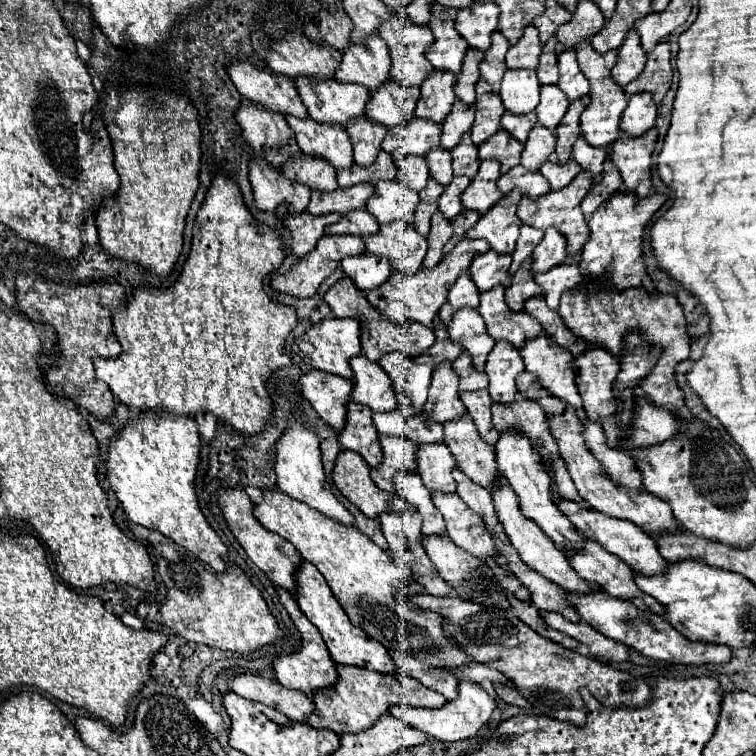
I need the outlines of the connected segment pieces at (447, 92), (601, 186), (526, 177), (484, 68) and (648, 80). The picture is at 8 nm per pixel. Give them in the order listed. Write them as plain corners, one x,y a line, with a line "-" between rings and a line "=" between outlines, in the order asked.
434,70
428,76
428,80
424,80
424,84
420,86
422,96
418,100
414,116
442,124
446,116
450,114
450,108
454,106
454,100
456,100
452,90
454,82
456,82
454,74
=
610,162
604,164
602,176
604,176
604,178
590,188
590,192
584,196
584,200
582,200
582,204
580,204
580,208
582,208
582,212
584,212
586,218
590,218
592,212
594,212
600,204
604,204
606,200
610,200
610,198
618,192
618,188
620,188
620,184
622,184
622,178
618,176
618,170
616,170
614,164
610,164
=
516,166
508,174
502,174
498,180
498,188
502,194
510,194
514,188
518,188
522,194
526,194
532,200
550,192
550,184
544,180
540,172
530,172
522,166
=
496,30
492,36
492,46
490,50
484,54
484,60
480,64
480,76
494,88
494,92
500,90
500,80
506,72
504,66
504,56
508,52
508,40
=
666,42
658,44
658,48
654,48
654,52
648,54
646,60
646,68
642,72
642,76
638,76
638,80
630,82
624,92
628,96
638,94
638,92
650,92
654,102
660,104
666,90
672,84
672,66
670,66
670,46

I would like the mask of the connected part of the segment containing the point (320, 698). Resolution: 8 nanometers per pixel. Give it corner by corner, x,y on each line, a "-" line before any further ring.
338,666
338,676
340,678
334,684
334,688
316,690
312,694
316,712
308,718
310,726
332,730
338,736
358,734
362,730
368,730
380,716
390,712
394,704
410,704
416,708
432,708
432,710
446,706
446,698
420,684
416,678
404,674
378,674
366,668

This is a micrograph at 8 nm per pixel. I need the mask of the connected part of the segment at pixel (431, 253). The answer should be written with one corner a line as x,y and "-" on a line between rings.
436,212
432,216
432,230
428,234
428,254
426,254
424,264
422,264
424,270
434,268
442,260
442,256
444,256
442,246
450,240
450,236
452,236
450,222
442,216
442,212

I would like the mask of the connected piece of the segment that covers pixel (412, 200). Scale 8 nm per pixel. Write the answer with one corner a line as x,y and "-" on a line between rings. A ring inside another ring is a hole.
398,180
378,182
374,196
368,200
366,210
380,222
390,224
394,220
414,222
414,208
418,206
418,192
412,192

